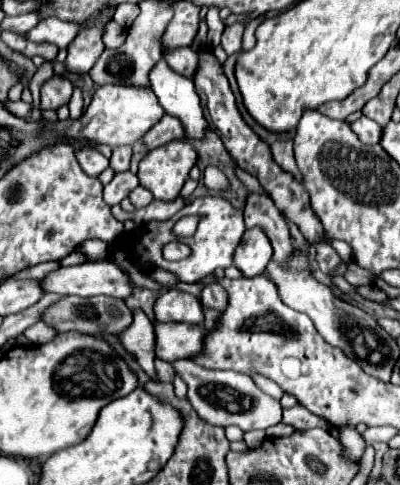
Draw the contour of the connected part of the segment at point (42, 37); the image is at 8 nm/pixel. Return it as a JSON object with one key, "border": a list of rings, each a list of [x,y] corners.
{"border":[[[49,18],[49,20],[41,20],[33,30],[27,32],[27,40],[31,42],[47,42],[47,44],[55,44],[57,48],[65,48],[69,44],[69,40],[73,40],[79,28],[71,22],[63,22],[59,18]]]}

